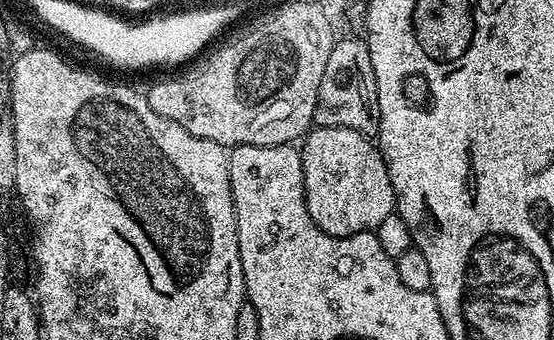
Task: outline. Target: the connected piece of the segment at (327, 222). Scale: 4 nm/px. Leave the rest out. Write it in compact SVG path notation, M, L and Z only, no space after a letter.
M318 125L306 134L300 145L300 152L308 215L316 223L316 227L320 227L320 231L333 237L351 237L357 233L369 233L377 230L378 224L388 219L390 213L395 212L392 179L388 179L388 167L377 144L367 134L352 131L348 127Z

